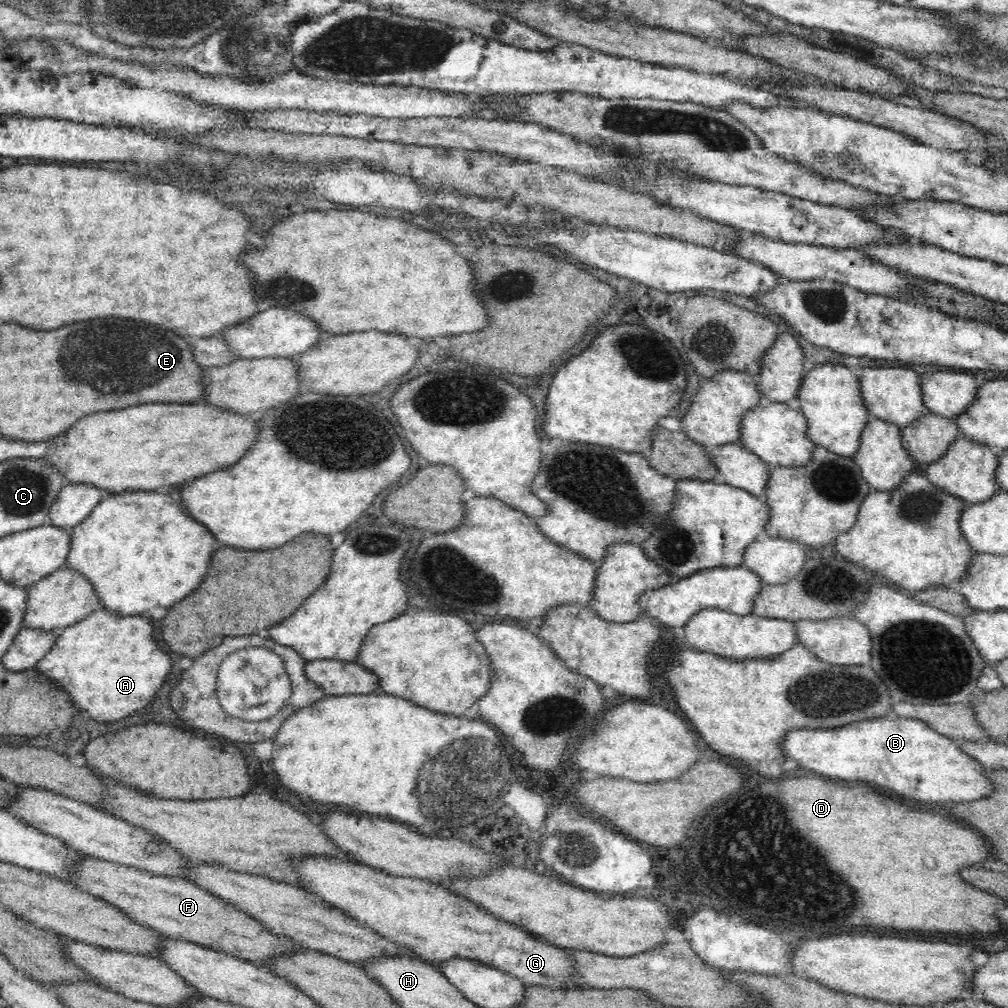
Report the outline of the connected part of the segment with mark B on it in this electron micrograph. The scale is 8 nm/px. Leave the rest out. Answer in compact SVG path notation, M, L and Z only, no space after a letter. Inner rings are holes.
M900 716L864 719L851 722L836 730L794 730L784 740L784 752L792 760L800 762L804 768L814 770L822 776L840 778L840 780L862 780L872 782L884 788L894 790L896 794L908 796L922 802L972 802L988 798L994 792L993 784L988 778L989 770L980 766L980 762L946 735L936 732L924 721Z

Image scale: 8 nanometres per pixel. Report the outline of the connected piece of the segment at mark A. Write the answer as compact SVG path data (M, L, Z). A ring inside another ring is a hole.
M100 608L80 622L65 627L52 650L36 664L40 673L66 690L74 704L80 704L80 708L88 710L90 716L98 722L116 722L146 708L156 698L158 690L164 686L168 674L172 672L172 658L160 650L154 640L154 624L150 622L152 618L134 616L120 618L116 613Z

